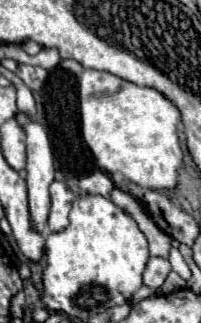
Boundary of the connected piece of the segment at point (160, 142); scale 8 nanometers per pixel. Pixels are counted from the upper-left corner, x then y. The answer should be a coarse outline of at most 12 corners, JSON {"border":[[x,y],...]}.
{"border":[[108,72],[78,80],[99,169],[173,189],[179,109]]}

